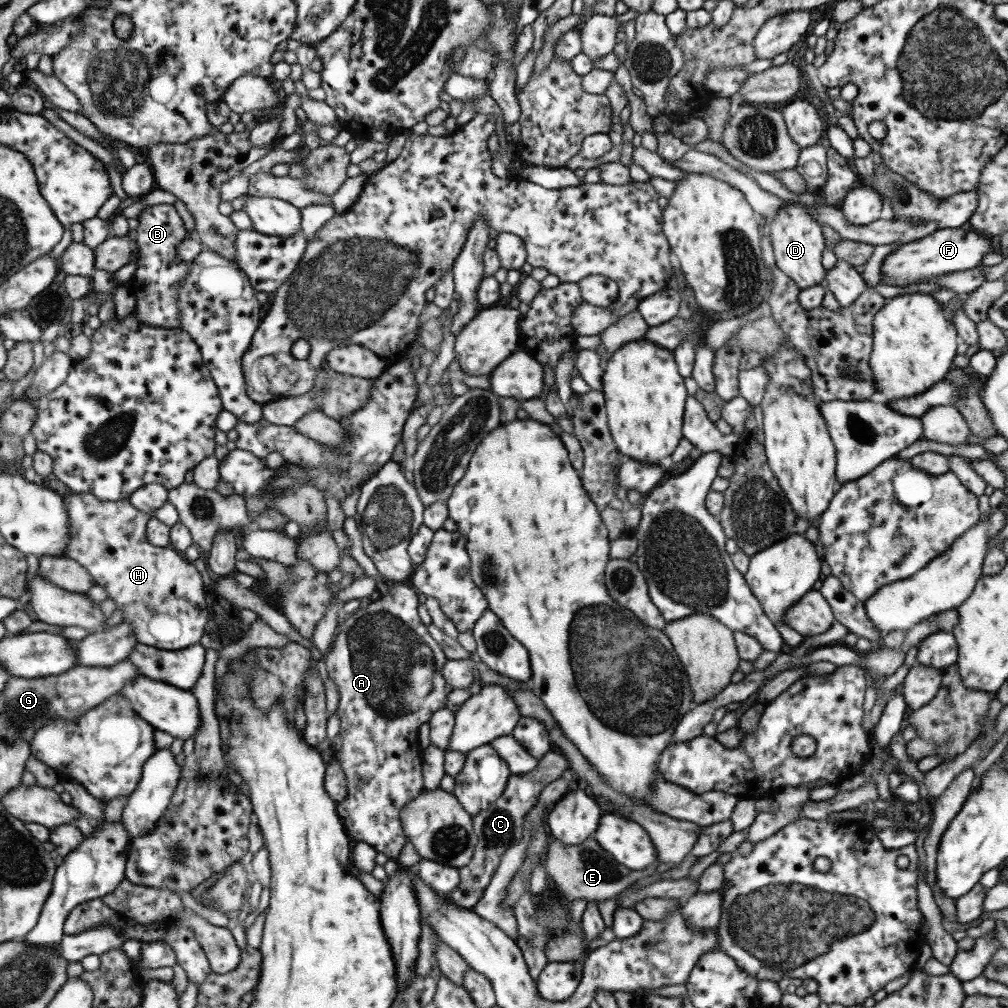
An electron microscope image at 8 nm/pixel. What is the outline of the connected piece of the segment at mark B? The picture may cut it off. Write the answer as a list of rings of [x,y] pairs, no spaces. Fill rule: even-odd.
[[[171,204],[145,206],[136,217],[135,240],[138,252],[135,257],[135,271],[123,283],[134,298],[135,318],[153,328],[174,330],[179,328],[179,307],[175,296],[179,284],[187,276],[187,263],[176,257],[176,246],[185,239],[186,231],[181,218]]]

